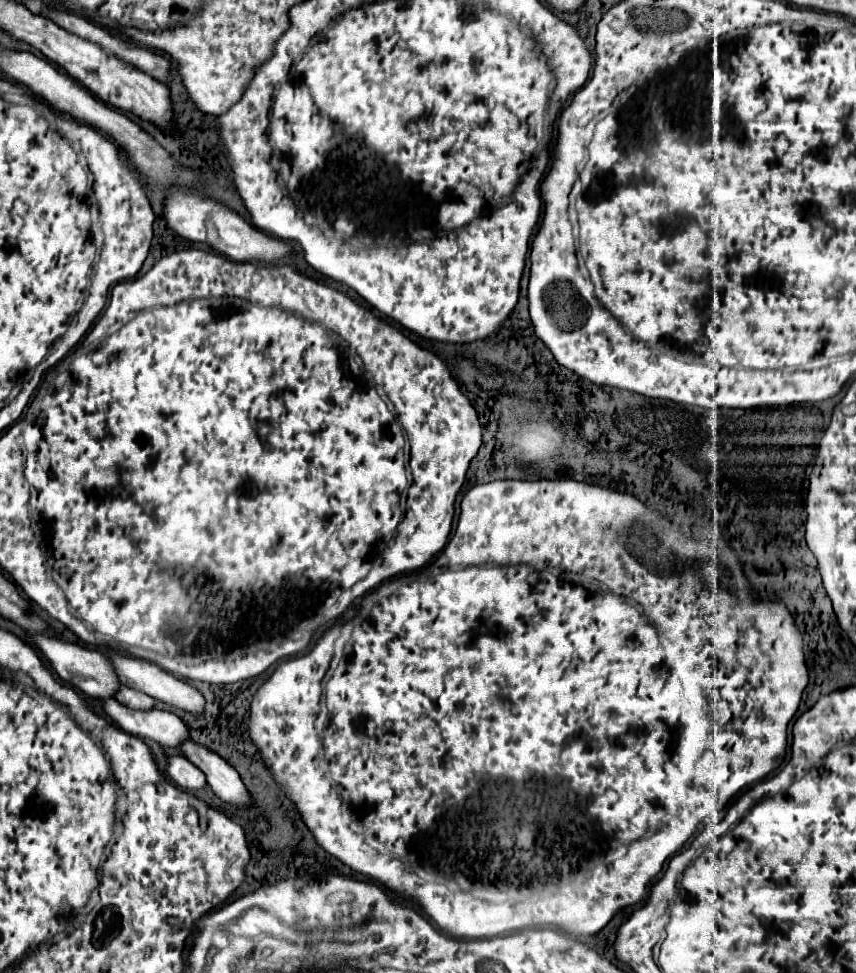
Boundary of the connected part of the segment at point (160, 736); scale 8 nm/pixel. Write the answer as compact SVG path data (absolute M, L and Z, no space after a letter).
M115 698L103 700L103 710L125 732L139 738L155 740L161 746L179 748L185 740L189 740L189 730L185 722L173 712L157 710L157 708L139 712L139 710L121 706Z

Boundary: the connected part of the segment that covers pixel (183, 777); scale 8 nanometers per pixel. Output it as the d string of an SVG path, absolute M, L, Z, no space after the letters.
M171 756L167 774L177 786L181 786L185 790L201 790L207 786L205 774L193 762L189 762L185 756Z

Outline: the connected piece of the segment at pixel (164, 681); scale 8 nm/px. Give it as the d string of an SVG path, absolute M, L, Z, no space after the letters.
M109 654L109 658L111 658L123 686L137 688L137 690L149 694L151 698L155 698L167 706L173 706L173 708L179 708L179 710L185 710L191 714L203 714L203 710L205 710L203 694L197 688L189 686L187 682L183 682L183 680L175 678L173 674L161 670L157 664L151 664L151 662L139 660L139 658L131 658L131 656L119 656L119 654Z

